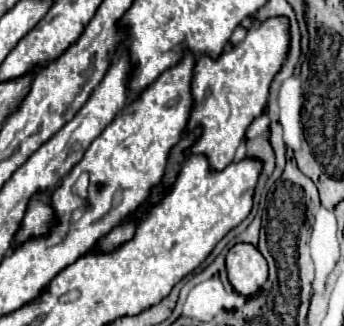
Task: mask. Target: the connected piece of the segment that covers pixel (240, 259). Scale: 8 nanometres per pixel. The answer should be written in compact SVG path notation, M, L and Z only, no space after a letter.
M240 242L228 250L226 256L228 280L236 292L244 296L252 296L260 290L260 286L268 278L268 266L264 256L256 246Z

